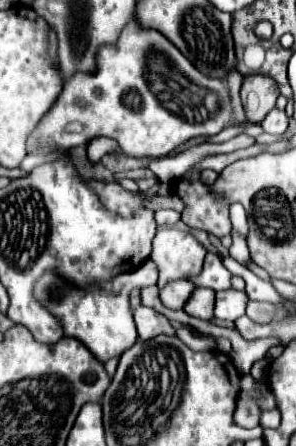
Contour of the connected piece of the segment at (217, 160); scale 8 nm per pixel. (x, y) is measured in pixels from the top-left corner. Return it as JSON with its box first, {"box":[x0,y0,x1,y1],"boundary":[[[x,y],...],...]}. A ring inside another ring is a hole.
{"box":[191,145,263,173],"boundary":[[[253,145],[253,147],[247,147],[247,149],[239,149],[239,151],[233,151],[233,153],[225,153],[225,155],[211,155],[207,159],[203,159],[201,163],[197,163],[195,167],[191,167],[191,171],[203,171],[203,169],[213,169],[217,173],[221,173],[227,165],[231,165],[233,161],[239,161],[239,159],[245,159],[245,157],[253,157],[253,155],[259,155],[263,151],[263,147],[259,145]]]}

